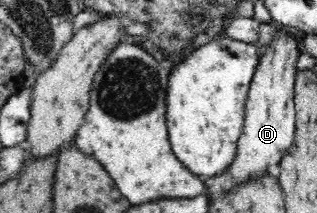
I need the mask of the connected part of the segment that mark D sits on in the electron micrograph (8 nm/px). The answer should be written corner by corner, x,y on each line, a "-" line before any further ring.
270,22
274,26
274,35
268,44
263,46
259,51
258,68
251,78
249,89
247,92
247,99
244,109
244,122
240,138
237,142
237,153
228,167
228,171
216,178
204,178
206,188
210,188
210,194
218,195
220,190
225,191
233,187
240,181
247,181
256,172
266,172
270,164
279,164
282,155
285,154
286,149
291,147
294,142
295,133
295,76
299,72
297,68
298,57
300,56
300,47
298,47
298,40
286,32
282,25
276,22

